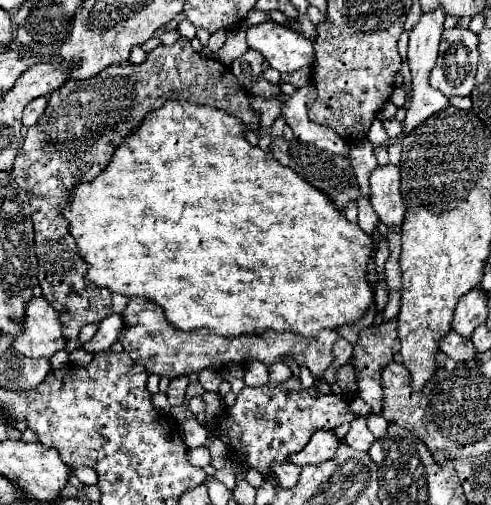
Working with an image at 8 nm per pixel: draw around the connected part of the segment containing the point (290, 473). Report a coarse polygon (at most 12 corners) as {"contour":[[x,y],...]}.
{"contour":[[273,463],[271,469],[283,487],[293,487],[301,467]]}

